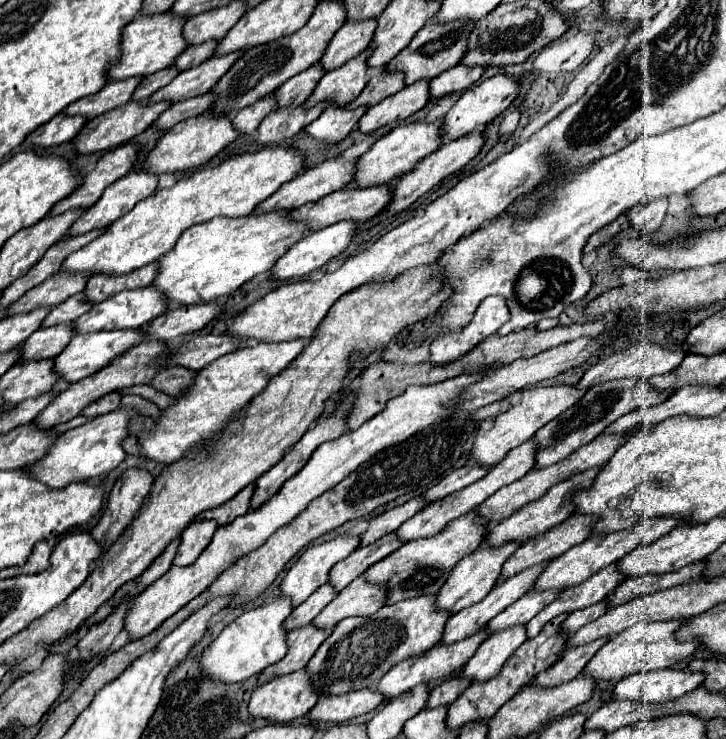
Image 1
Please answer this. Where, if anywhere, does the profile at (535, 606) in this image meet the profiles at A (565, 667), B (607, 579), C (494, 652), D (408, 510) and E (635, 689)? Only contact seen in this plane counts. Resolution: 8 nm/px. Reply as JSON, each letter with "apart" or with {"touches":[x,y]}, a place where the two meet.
{"A":"apart","B":{"touches":[544,607]},"C":{"touches":[507,627]},"D":"apart","E":"apart"}

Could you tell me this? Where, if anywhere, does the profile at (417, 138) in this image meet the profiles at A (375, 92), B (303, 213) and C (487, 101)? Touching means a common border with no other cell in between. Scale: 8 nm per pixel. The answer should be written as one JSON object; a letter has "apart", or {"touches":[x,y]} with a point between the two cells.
{"A":"apart","B":{"touches":[370,186]},"C":{"touches":[441,131]}}

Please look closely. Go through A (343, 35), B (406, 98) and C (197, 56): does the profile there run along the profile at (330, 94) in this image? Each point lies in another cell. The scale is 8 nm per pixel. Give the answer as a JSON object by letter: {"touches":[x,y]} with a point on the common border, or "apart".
{"A":{"touches":[349,59]},"B":"apart","C":"apart"}

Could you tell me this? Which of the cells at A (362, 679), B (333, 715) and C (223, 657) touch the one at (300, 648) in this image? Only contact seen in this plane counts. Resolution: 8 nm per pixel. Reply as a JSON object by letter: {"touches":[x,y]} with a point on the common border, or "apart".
{"A":{"touches":[318,649]},"B":"apart","C":{"touches":[279,659]}}

